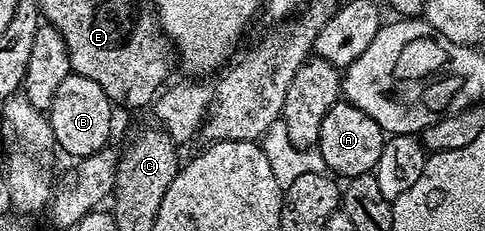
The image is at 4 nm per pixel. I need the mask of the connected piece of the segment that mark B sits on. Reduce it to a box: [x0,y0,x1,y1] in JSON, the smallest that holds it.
[48,75,112,158]

